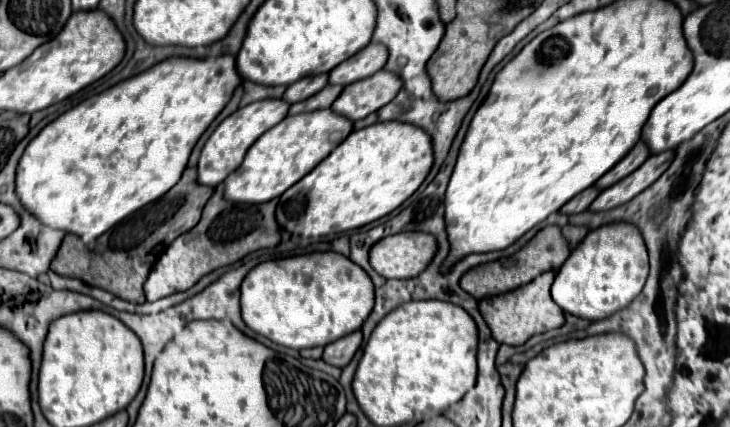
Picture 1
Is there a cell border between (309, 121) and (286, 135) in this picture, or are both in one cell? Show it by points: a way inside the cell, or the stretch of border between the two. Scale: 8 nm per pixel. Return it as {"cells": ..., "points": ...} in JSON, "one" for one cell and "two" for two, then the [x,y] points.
{"cells":"one","points":[[297,126]]}

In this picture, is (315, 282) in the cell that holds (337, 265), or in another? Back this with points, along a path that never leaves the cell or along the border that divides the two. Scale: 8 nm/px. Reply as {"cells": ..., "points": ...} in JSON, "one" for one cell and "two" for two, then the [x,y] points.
{"cells":"one","points":[[326,275]]}

